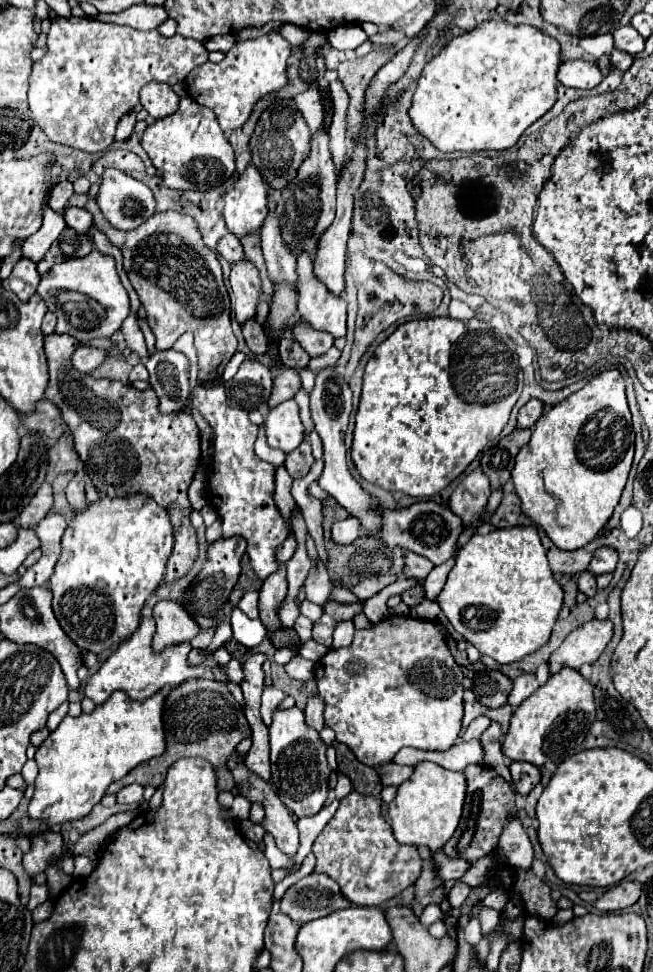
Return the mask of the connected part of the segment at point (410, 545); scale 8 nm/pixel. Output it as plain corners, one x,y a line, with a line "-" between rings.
417,502
401,510
381,510
381,514
383,514
383,528
379,536
389,546
401,546
405,550
413,550
429,558
435,566
457,556
459,552
457,540
463,532
463,524
447,506
435,502

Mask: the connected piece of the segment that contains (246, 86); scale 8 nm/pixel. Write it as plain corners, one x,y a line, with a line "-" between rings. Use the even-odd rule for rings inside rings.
271,30
261,38
237,42
225,54
223,62
219,64
207,62
195,68
195,72
191,72
185,80
185,90
199,106
211,108
215,112
221,130
237,130
249,120
255,104
263,96
279,92
281,88
287,86
289,54
291,44
281,34
277,34
277,30

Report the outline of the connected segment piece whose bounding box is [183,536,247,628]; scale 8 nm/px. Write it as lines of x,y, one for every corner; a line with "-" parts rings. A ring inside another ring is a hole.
241,536
221,538
209,546
209,560
207,560
203,572
193,582
193,586
185,592
185,600
183,600
183,606
187,608
187,612
191,612
191,616
195,618
195,622
201,628
215,628
219,622
229,618
231,604
227,604
227,598
239,578
241,558
245,554
245,548
247,548
247,544

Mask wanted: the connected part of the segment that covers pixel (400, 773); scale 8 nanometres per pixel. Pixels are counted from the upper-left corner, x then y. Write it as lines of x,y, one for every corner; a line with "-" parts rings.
385,764
385,766
379,768
379,776
381,776
381,782
383,782
385,786
399,786
399,784
403,784
411,774
413,774
413,768
411,768
411,766

